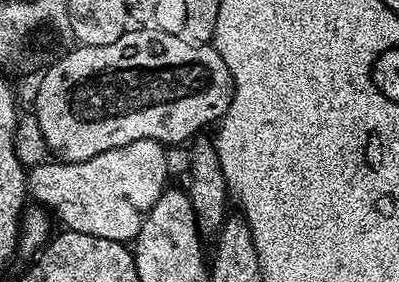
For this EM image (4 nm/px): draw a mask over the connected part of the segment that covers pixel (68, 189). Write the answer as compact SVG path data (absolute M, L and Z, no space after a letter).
M141 139L97 153L89 161L37 163L27 171L29 195L59 217L66 230L127 245L139 236L149 209L153 209L168 186L167 151L155 139Z

